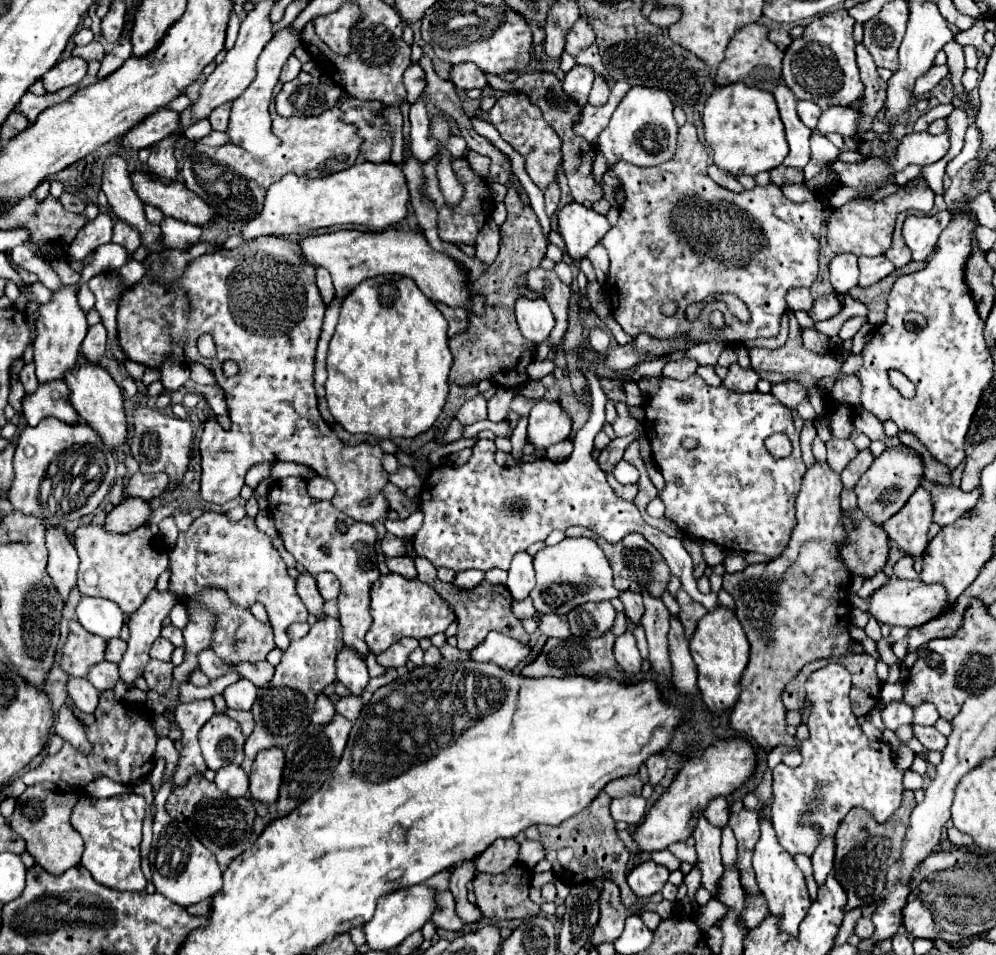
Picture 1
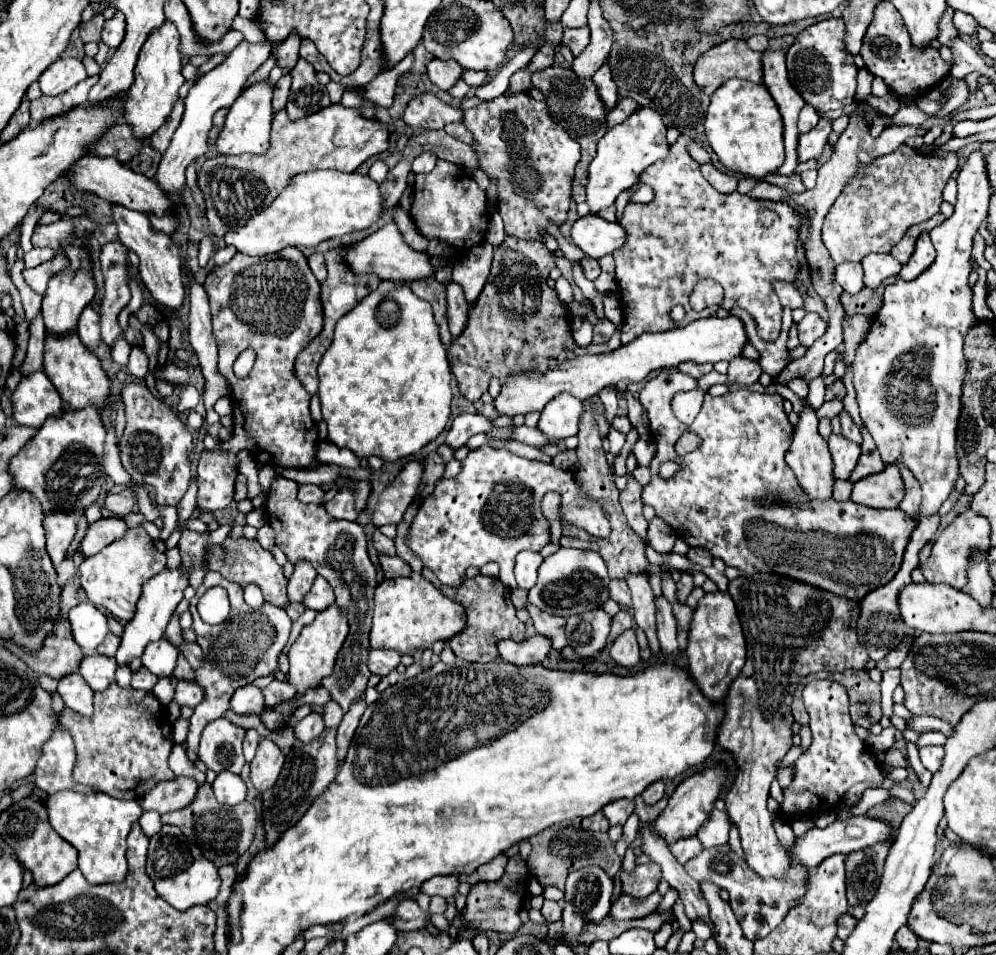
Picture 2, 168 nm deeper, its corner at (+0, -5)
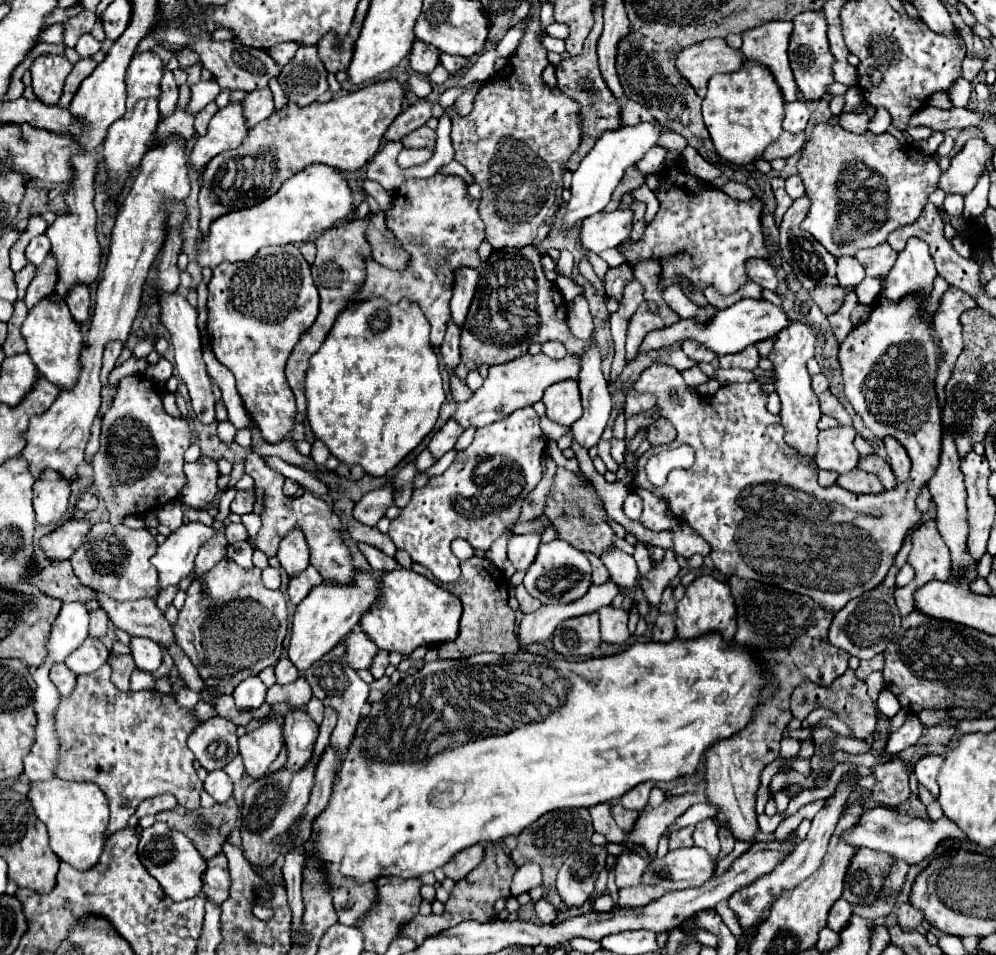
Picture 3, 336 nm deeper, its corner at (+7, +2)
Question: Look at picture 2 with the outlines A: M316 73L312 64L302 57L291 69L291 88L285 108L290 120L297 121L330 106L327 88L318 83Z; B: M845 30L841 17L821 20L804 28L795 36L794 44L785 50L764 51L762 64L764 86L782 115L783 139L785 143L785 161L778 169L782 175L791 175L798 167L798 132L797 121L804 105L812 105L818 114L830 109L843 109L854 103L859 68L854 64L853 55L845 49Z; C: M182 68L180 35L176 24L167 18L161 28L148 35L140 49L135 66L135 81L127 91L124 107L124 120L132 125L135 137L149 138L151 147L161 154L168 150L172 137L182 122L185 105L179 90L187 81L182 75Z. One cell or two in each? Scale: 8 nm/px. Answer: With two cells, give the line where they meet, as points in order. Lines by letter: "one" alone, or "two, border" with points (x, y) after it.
A: one
B: two, border (787, 51), (784, 55), (787, 79), (807, 103)
C: two, border (180, 98), (173, 105), (165, 120), (148, 137)

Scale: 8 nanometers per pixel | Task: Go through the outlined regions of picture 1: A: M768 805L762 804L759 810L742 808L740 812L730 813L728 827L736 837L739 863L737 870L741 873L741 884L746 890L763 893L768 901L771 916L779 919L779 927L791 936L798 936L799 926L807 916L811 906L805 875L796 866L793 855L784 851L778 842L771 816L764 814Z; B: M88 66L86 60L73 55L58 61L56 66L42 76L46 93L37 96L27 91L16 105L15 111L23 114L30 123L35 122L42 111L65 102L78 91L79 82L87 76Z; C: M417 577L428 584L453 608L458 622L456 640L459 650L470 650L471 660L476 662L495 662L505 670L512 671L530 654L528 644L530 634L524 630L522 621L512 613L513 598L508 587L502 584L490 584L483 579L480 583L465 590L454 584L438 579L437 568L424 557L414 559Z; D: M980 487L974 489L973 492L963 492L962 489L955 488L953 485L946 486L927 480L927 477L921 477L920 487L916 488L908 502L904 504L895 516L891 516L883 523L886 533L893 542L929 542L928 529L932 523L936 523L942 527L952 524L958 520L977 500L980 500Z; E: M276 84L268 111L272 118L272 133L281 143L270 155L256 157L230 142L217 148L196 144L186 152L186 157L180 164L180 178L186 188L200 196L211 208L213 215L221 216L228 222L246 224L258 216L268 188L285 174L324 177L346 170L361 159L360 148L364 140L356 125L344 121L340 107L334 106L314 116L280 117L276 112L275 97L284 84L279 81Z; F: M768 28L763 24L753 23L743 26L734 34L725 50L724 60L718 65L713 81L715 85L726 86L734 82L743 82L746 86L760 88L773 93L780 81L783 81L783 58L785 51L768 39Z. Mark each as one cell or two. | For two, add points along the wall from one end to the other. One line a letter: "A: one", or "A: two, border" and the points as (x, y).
A: two, border (757, 811), (759, 837), (752, 848), (751, 868), (754, 874), (754, 882), (761, 892)
B: two, border (77, 85), (68, 85), (54, 92), (46, 93)
C: two, border (527, 643), (499, 631), (491, 630), (471, 651)
D: two, border (920, 487), (922, 486), (929, 494), (932, 507), (931, 520), (933, 522)
E: one
F: one

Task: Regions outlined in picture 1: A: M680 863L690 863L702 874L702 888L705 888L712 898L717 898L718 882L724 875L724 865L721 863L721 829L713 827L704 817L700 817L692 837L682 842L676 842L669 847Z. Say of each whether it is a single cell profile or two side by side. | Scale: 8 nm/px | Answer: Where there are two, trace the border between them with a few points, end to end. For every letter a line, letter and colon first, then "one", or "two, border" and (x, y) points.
A: two, border (692, 837), (696, 853), (694, 865)

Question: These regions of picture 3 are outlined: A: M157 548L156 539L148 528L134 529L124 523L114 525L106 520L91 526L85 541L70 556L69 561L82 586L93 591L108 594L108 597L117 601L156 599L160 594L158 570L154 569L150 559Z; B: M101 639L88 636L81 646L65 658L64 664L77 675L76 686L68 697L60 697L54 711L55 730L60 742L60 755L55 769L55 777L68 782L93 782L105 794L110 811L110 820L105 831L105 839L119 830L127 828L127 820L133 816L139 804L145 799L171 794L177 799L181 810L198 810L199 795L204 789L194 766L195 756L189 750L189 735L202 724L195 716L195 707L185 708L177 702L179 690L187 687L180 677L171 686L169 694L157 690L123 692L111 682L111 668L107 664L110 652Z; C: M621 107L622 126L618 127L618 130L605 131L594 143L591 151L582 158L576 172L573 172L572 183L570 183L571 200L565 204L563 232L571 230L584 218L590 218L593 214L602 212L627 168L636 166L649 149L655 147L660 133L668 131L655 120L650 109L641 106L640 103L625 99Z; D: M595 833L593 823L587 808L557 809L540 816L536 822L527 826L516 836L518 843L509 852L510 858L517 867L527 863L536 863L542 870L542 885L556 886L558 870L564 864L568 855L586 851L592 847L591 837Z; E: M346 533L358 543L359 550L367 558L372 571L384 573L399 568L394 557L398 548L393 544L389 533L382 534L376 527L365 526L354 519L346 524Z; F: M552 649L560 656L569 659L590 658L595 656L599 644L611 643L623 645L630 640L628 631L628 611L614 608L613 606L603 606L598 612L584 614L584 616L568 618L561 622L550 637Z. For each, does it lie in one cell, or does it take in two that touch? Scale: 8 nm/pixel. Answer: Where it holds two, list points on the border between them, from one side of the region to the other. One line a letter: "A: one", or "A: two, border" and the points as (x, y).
A: one
B: two, border (106, 663), (91, 673), (77, 675)
C: two, border (622, 125), (646, 121), (651, 122), (660, 132)
D: one
E: two, border (358, 543), (370, 544), (393, 557)
F: two, border (598, 612), (599, 636), (603, 643)

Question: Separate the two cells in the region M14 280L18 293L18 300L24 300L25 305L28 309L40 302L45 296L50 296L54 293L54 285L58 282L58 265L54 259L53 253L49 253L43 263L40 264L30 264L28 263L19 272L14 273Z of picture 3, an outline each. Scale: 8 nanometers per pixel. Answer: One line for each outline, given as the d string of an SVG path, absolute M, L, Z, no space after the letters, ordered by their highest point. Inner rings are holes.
M49 253L43 263L36 264L36 271L33 280L27 287L24 298L28 309L40 302L45 296L54 293L54 285L58 282L58 265L53 253Z
M28 263L23 269L19 272L14 273L14 280L18 293L18 300L24 300L26 296L27 287L29 287L29 283L34 278L36 271L36 264Z

